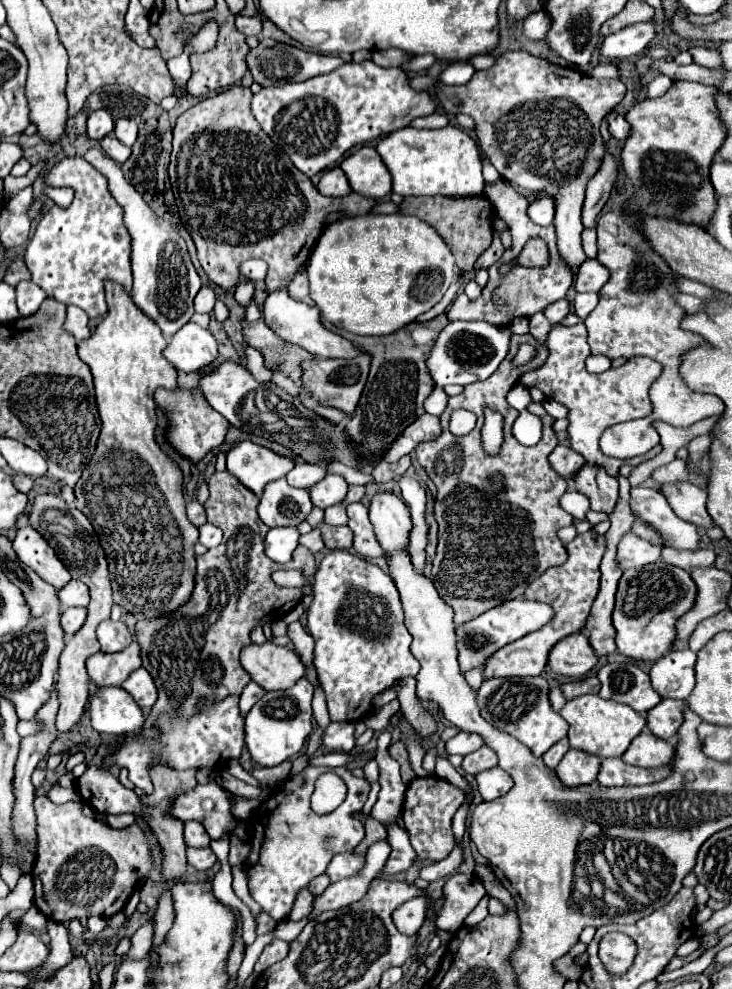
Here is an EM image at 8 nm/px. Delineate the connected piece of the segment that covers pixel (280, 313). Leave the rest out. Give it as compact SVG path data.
M275 290L267 296L265 306L263 306L263 318L267 322L267 326L279 336L283 338L283 342L287 344L295 344L311 354L315 354L317 358L355 358L359 354L359 350L345 338L329 332L321 320L319 320L319 308L317 306L309 306L303 302L297 302L289 296L287 290Z

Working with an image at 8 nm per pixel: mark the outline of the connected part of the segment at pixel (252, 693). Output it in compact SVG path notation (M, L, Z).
M249 682L249 684L245 686L245 690L243 690L243 694L239 696L241 716L245 716L245 714L251 710L251 706L253 706L259 698L263 698L263 694L265 694L265 690L263 690L261 686L255 686L255 682Z

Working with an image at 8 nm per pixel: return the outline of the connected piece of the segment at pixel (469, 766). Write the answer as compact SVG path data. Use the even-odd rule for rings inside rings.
M481 746L479 750L467 754L463 758L463 764L461 764L461 768L465 772L473 774L473 776L479 774L479 772L483 772L483 770L489 770L493 766L497 766L497 754L493 750L489 750L487 746Z

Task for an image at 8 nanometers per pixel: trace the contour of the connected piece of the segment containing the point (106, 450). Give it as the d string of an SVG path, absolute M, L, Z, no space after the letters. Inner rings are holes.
M111 280L105 282L105 294L109 306L107 316L87 340L79 342L79 358L91 368L95 378L95 398L103 428L93 460L87 464L75 486L75 496L77 508L95 526L99 542L107 554L115 604L125 612L153 618L179 608L191 596L195 576L193 546L199 536L197 528L185 516L183 474L157 446L153 436L157 426L153 392L159 386L169 390L177 388L177 370L161 354L167 346L163 332L147 318L147 314L141 314L135 302L131 302L131 294Z

